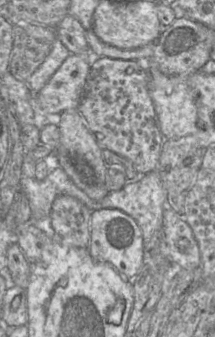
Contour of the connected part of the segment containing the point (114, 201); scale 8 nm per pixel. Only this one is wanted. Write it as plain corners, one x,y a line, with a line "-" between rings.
154,170
136,182
128,182
121,190
109,192
99,202
100,209
115,208
130,215
137,222
143,235
144,251
160,249
163,238
163,210
167,206
167,190
157,170

